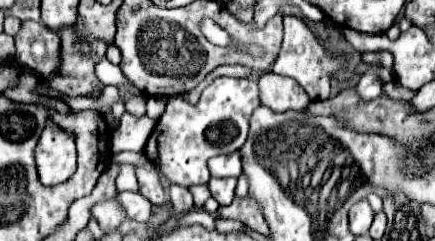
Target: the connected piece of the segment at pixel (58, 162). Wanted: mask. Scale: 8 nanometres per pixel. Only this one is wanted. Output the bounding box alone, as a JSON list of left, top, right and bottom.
[36,123,77,185]

